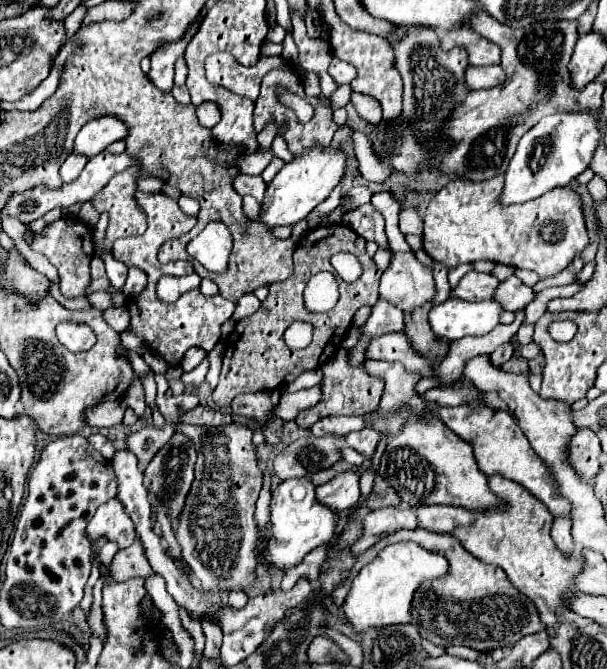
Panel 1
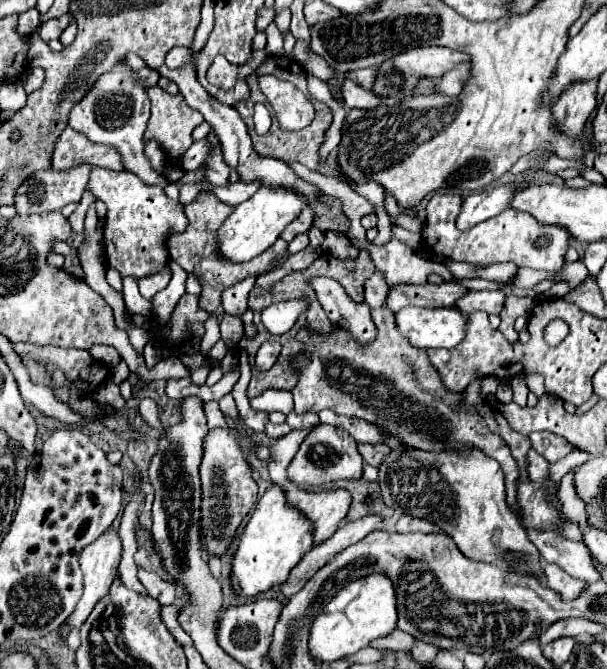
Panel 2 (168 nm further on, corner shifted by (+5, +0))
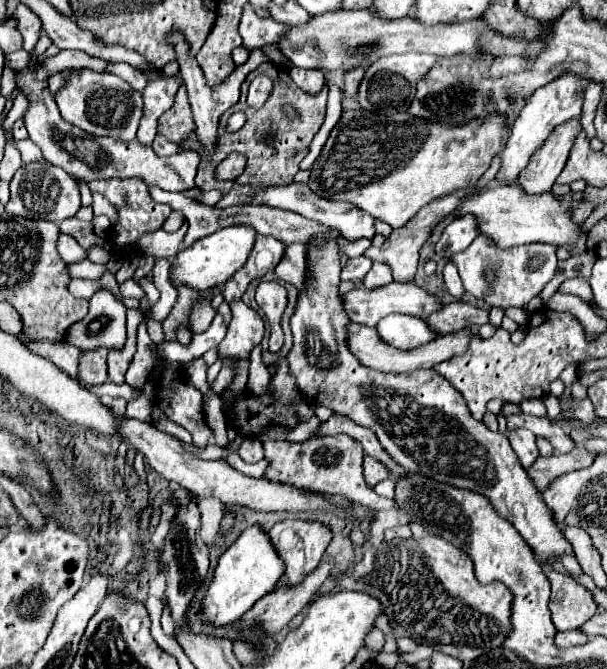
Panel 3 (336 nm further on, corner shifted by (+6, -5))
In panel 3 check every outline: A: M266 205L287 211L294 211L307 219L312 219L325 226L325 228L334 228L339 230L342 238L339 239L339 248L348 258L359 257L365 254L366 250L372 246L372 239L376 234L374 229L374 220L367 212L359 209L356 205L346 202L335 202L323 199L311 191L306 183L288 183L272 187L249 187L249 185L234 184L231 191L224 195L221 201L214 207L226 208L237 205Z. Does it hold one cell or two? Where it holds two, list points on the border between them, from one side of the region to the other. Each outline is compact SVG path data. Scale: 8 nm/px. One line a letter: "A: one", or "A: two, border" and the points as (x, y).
A: two, border (342, 235), (348, 241), (360, 238), (369, 238), (371, 240)

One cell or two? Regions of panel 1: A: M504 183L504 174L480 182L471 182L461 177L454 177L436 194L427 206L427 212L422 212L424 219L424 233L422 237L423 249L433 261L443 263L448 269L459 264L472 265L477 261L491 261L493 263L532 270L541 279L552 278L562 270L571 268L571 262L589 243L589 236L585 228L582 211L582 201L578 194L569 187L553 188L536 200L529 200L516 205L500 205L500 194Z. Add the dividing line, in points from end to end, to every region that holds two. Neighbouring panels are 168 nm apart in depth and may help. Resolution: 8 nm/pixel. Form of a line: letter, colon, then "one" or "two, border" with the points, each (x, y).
A: one

